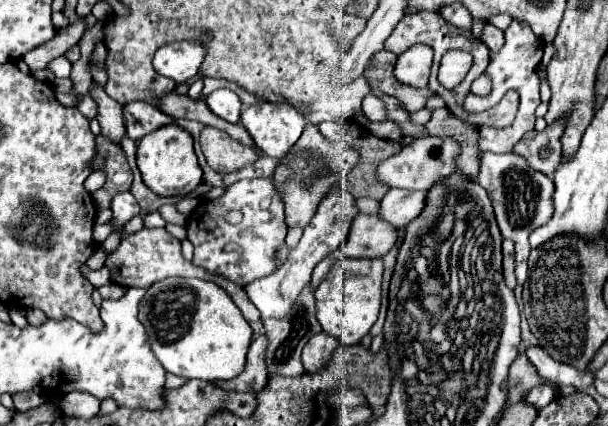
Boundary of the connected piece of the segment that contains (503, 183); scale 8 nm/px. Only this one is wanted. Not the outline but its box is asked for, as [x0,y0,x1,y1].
[478,153,552,283]

